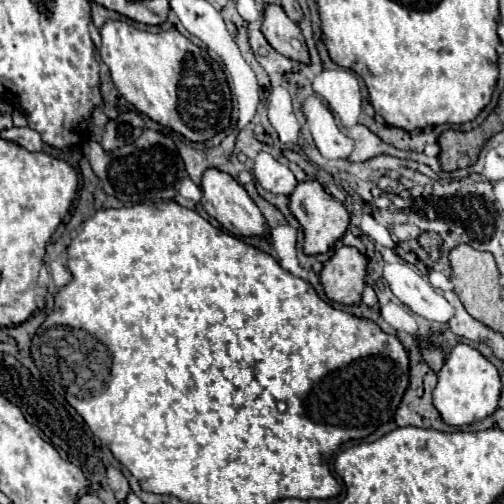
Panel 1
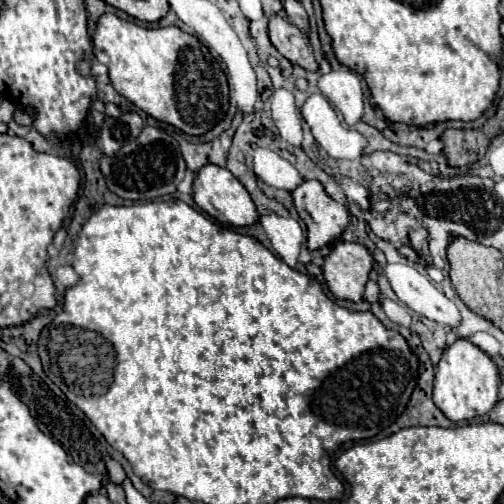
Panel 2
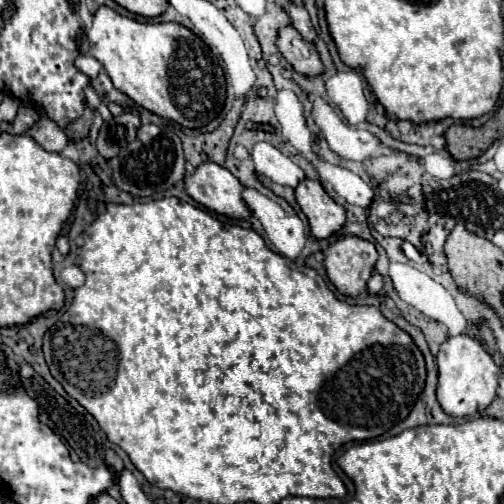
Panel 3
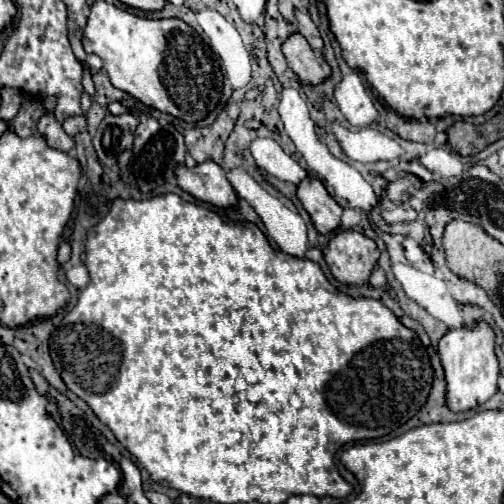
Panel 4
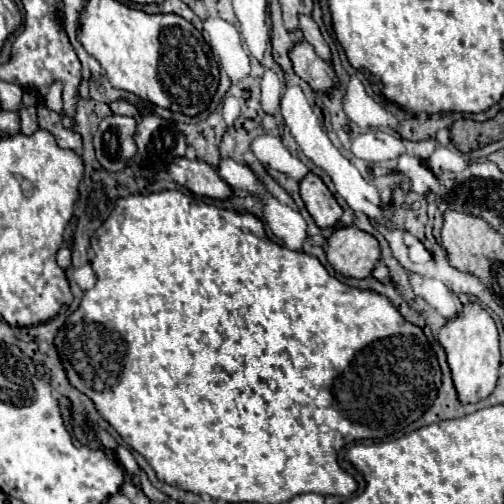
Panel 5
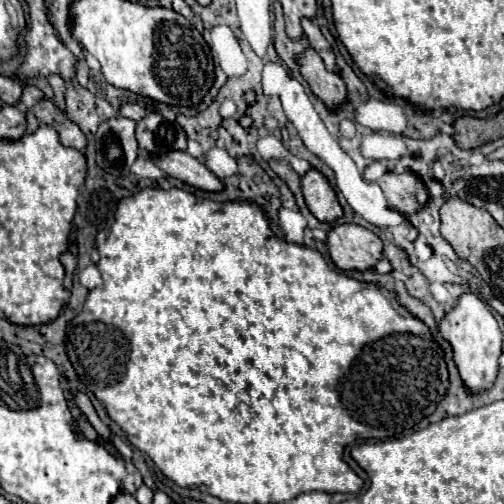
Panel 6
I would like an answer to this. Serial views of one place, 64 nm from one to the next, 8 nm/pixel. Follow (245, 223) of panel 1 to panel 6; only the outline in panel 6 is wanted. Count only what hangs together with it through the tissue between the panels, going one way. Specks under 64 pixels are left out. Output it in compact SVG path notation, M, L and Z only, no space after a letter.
M168 152L168 156L162 156L156 160L156 164L172 178L178 178L180 182L186 182L188 186L206 190L206 192L222 192L224 184L216 174L212 174L204 164L200 164L196 158L188 156L188 152Z

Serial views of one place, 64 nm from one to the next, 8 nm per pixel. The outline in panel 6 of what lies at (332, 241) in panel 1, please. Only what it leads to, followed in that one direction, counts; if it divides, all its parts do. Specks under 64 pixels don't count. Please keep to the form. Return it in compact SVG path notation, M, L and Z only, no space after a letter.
M308 170L302 176L302 194L304 194L308 210L320 222L330 224L342 216L342 206L338 204L334 190L330 188L328 180L318 170Z

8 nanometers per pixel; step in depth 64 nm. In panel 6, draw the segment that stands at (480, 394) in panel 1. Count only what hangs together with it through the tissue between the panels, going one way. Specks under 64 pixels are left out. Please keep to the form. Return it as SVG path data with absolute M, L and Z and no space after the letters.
M476 294L460 296L458 304L442 318L440 334L452 346L452 358L464 388L470 394L490 390L498 376L498 358L502 354L502 332L488 306Z

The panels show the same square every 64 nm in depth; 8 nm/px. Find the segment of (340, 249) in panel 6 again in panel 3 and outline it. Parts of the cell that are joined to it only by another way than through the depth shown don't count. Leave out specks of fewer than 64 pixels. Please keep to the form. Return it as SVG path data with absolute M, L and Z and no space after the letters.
M344 236L330 244L324 266L330 282L344 296L356 298L366 290L366 282L374 272L378 252L372 242L356 236Z

